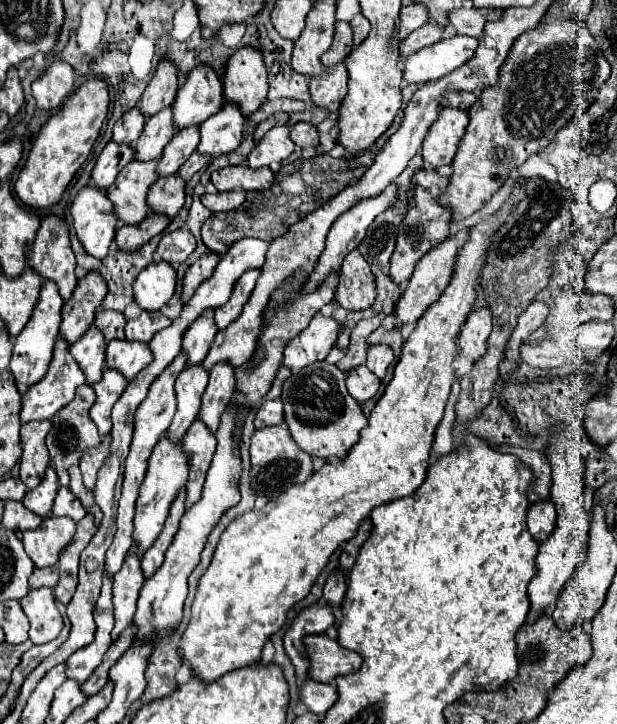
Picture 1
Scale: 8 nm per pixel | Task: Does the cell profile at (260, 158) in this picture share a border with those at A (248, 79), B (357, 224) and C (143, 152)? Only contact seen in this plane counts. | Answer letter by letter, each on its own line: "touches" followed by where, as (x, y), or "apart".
A: apart
B: apart
C: apart

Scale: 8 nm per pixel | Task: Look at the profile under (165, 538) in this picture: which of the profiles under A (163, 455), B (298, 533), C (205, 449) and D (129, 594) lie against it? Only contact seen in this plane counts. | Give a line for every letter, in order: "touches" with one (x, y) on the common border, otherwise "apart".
A: touches (165, 521)
B: apart
C: touches (184, 499)
D: touches (141, 568)

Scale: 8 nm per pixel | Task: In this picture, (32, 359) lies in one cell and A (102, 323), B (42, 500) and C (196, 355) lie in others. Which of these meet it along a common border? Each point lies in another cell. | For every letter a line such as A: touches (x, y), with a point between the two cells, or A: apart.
A: apart
B: apart
C: apart

